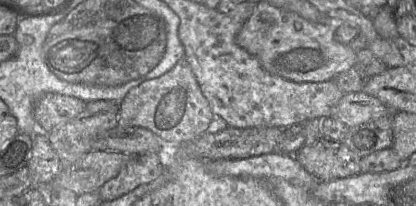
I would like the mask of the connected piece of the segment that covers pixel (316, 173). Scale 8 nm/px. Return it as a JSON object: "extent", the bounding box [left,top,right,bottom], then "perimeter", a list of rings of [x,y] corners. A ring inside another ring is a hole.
{"extent":[295,138,361,181],"perimeter":[[[321,138],[311,146],[303,146],[295,156],[318,181],[347,178],[361,173],[361,158],[343,142]]]}

